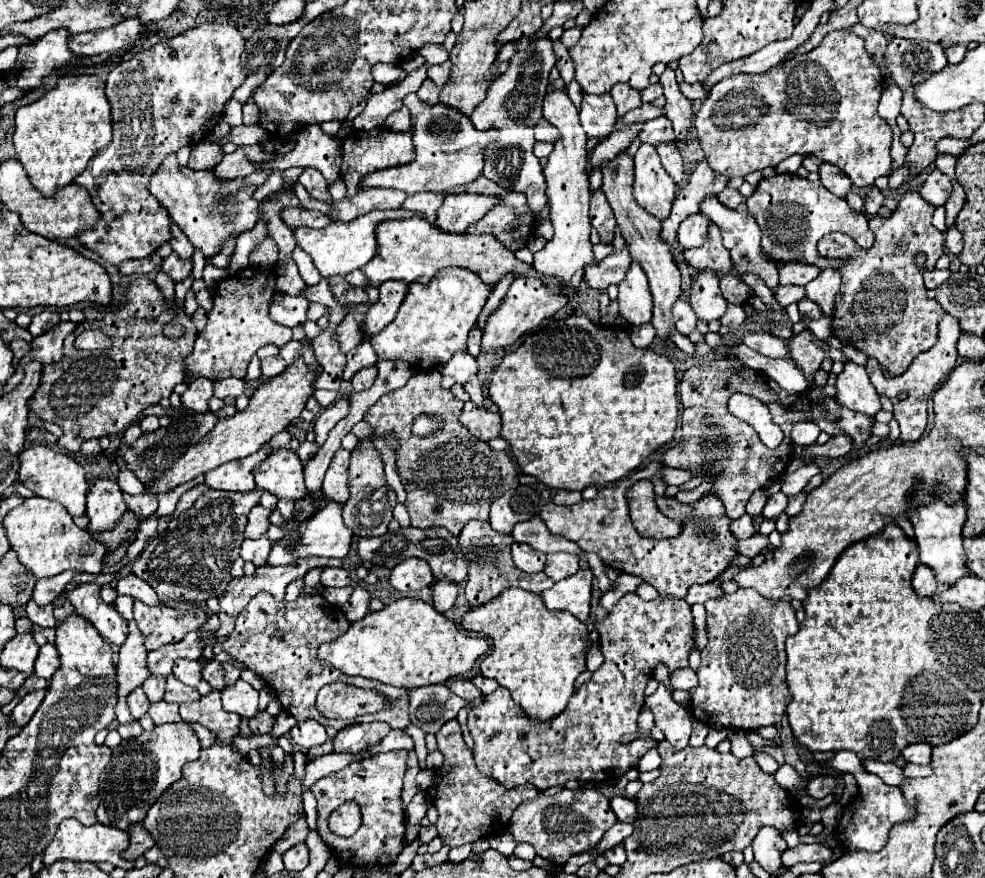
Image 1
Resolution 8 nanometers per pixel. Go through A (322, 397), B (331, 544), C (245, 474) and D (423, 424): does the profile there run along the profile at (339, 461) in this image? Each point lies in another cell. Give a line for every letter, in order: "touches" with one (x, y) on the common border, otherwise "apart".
A: apart
B: touches (334, 501)
C: apart
D: apart

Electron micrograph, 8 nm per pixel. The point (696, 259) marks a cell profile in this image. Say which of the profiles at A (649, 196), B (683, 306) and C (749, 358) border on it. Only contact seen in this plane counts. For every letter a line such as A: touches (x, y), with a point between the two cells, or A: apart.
A: apart
B: apart
C: apart

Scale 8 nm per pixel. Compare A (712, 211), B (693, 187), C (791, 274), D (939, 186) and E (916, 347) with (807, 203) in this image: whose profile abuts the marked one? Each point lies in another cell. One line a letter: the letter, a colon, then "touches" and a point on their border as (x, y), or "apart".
A: touches (760, 240)
B: apart
C: touches (802, 261)
D: apart
E: touches (847, 236)

